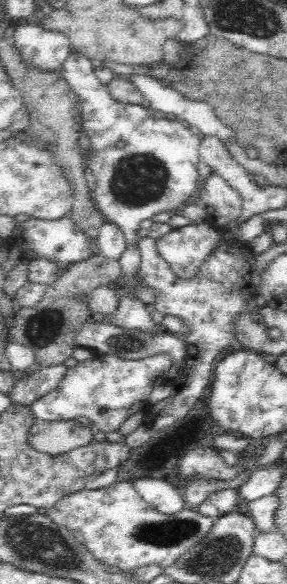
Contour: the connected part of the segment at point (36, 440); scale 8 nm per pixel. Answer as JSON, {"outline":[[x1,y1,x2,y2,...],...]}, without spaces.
{"outline":[[74,420,45,423,36,421,33,428,30,428,27,441,39,452,60,455,91,443,95,431,82,427]]}

